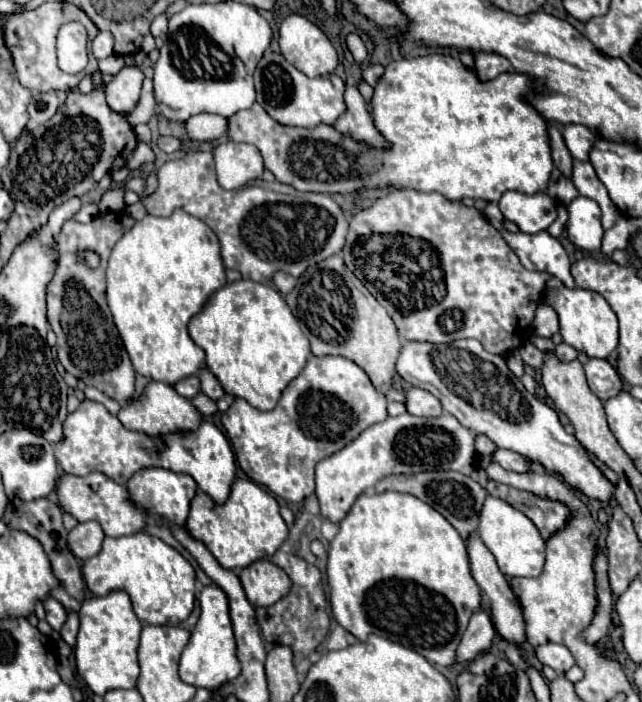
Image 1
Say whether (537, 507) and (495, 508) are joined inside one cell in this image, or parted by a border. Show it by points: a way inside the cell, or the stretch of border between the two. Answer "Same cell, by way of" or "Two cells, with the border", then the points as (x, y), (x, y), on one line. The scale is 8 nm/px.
Two cells, with the border (488, 495), (501, 498), (501, 500), (508, 502), (513, 508), (523, 512), (535, 524), (537, 530), (539, 530), (541, 536), (546, 541)

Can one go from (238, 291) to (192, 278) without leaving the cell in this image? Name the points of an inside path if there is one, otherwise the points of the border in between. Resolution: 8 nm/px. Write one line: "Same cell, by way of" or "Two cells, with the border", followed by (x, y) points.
Two cells, with the border (205, 365), (205, 351), (191, 340), (188, 333), (188, 325), (203, 310), (209, 298), (228, 283)

